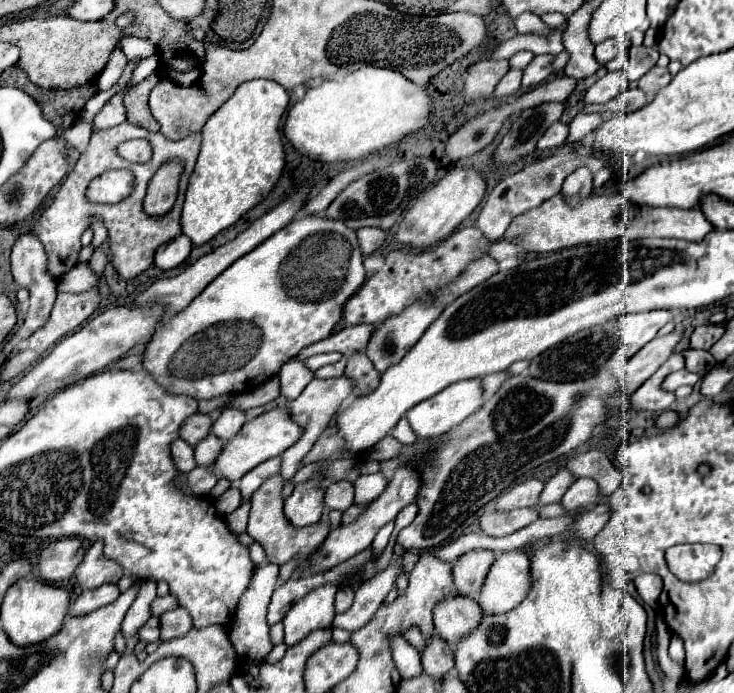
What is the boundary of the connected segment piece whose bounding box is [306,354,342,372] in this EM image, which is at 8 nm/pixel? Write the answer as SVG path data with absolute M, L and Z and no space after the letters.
M316 354L316 356L312 356L312 358L306 360L306 366L314 372L314 370L326 366L326 364L334 364L334 362L338 362L340 358L342 358L342 354Z

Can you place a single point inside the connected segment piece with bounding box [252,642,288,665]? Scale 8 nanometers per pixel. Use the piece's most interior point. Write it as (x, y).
(278, 651)

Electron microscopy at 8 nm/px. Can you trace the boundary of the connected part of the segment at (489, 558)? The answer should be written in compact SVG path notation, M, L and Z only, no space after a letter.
M472 550L454 562L454 584L460 596L478 596L486 572L490 570L490 564L494 564L494 556L492 550Z

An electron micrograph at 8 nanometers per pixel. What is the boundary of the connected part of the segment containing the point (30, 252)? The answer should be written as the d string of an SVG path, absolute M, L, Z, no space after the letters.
M32 232L20 236L12 248L12 276L18 286L24 286L30 290L30 310L26 312L24 324L16 330L16 334L12 334L12 340L8 340L8 344L4 346L4 354L8 354L8 350L12 350L20 340L28 338L32 332L36 332L40 326L46 324L46 320L50 318L50 310L54 306L56 294L58 294L56 292L58 278L50 276L50 272L46 270L46 252L42 248L42 242L36 240L36 236Z

